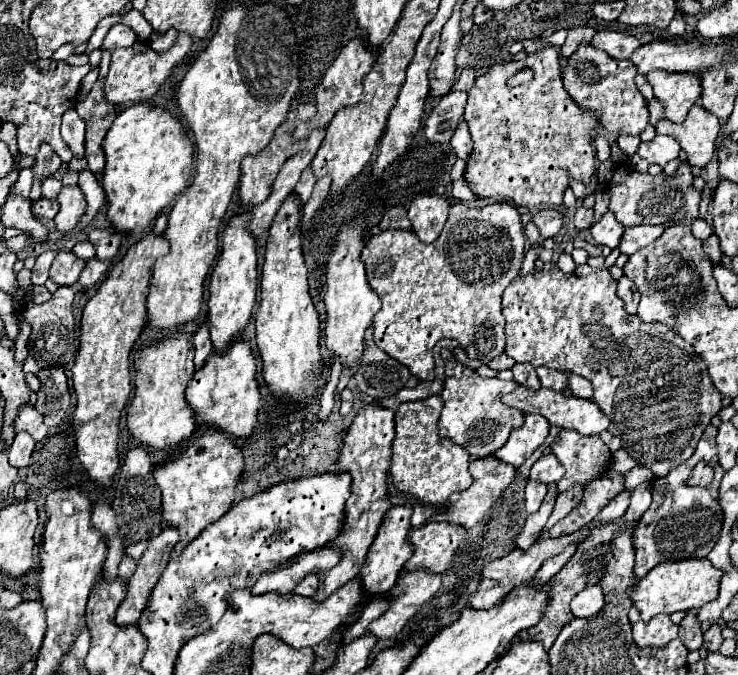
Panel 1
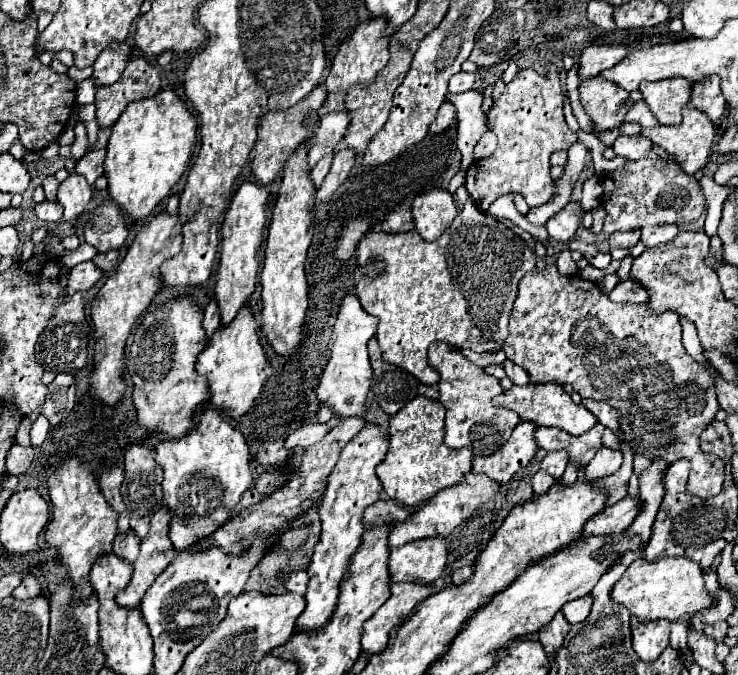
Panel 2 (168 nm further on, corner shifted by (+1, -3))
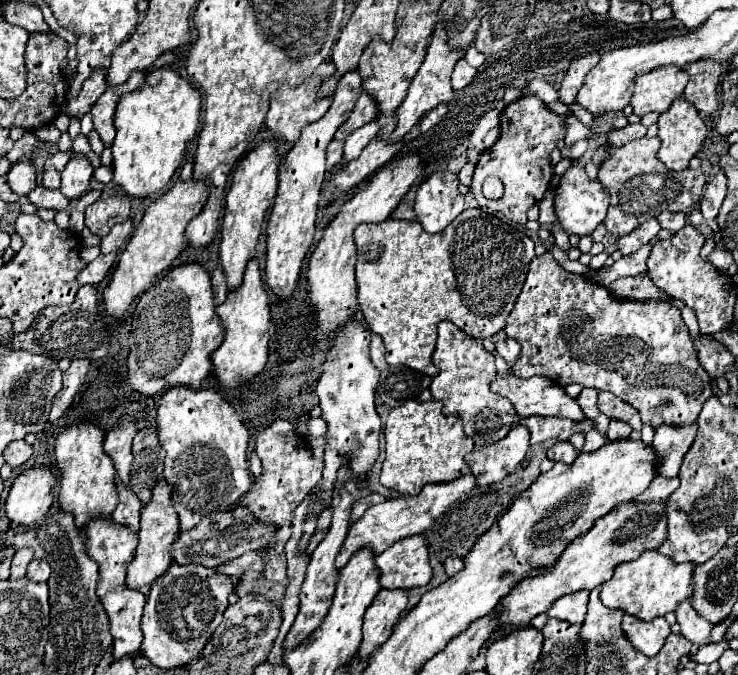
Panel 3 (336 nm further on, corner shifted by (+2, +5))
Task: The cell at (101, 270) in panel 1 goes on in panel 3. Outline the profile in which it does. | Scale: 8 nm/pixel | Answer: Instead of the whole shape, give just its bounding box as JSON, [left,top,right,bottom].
[100,219,132,253]

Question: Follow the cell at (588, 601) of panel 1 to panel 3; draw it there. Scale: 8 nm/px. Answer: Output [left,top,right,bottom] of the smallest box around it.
[546,591,588,623]

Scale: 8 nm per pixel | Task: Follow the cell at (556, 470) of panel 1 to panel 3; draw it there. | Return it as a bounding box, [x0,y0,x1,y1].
[548,441,580,465]

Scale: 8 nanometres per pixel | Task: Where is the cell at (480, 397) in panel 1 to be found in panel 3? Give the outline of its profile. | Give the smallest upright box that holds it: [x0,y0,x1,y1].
[432,319,518,447]

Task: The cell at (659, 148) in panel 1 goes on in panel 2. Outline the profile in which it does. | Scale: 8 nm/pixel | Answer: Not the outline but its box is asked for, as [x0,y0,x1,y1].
[613,135,653,159]

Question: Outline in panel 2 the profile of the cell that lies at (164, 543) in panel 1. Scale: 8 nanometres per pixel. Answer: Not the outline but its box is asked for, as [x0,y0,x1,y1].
[117,507,175,609]

